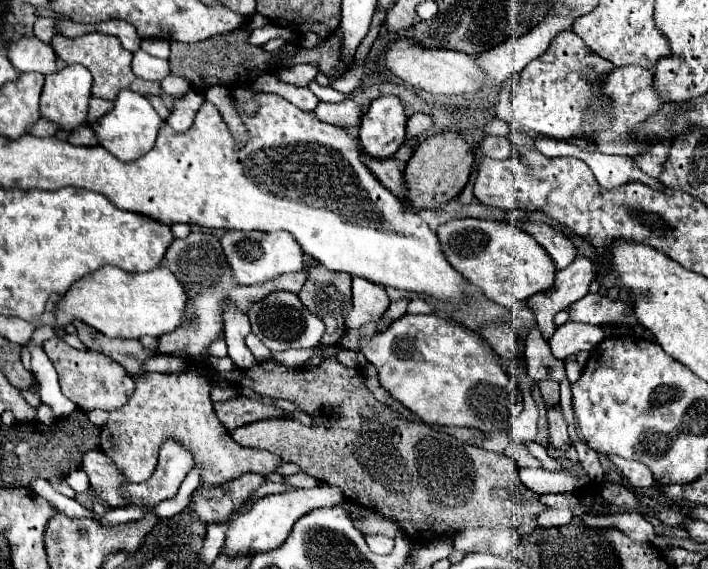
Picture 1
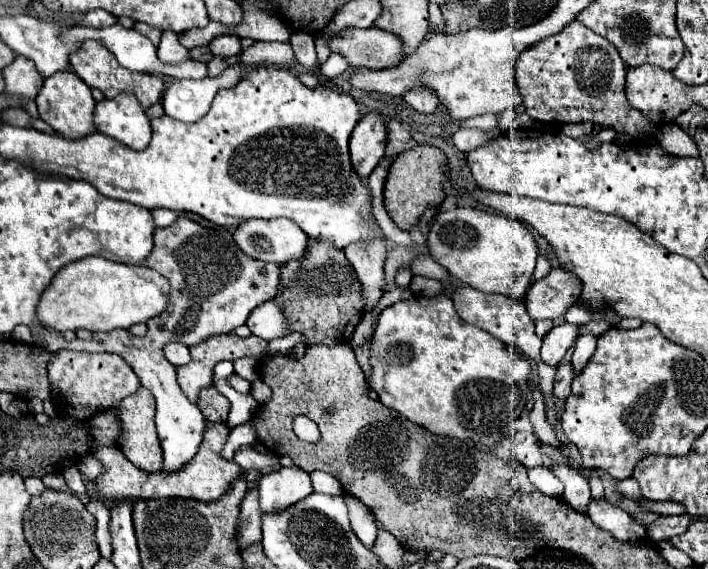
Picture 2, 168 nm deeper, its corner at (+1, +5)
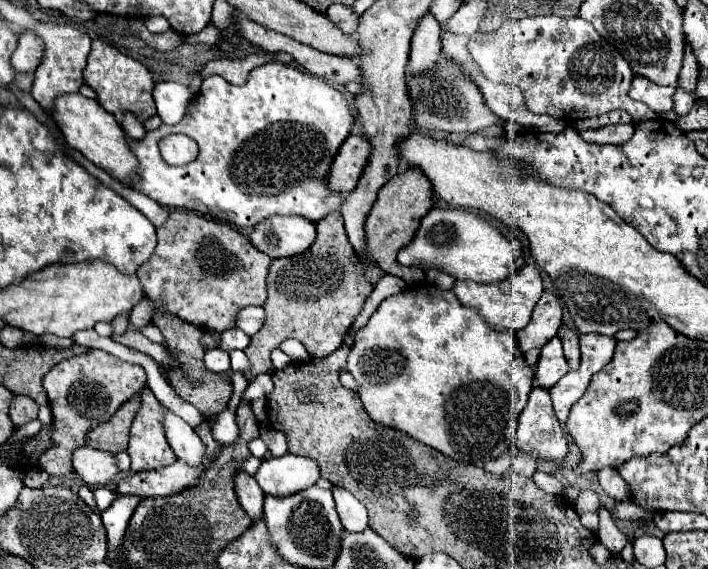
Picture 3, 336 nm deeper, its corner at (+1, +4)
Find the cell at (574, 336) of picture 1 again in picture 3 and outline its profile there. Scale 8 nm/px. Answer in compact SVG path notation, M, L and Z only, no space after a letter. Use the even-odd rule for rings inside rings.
M553 337L541 349L537 371L535 371L535 381L537 381L539 387L551 389L567 371L569 371L569 363L567 363L567 359L563 355L561 339L559 337Z

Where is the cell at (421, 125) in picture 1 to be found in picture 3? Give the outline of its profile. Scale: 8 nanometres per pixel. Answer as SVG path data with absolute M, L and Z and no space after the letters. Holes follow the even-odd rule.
M427 11L421 17L421 23L417 23L417 31L413 33L411 39L407 73L415 75L429 71L439 59L439 51L441 51L441 27L439 21L433 17L433 13Z

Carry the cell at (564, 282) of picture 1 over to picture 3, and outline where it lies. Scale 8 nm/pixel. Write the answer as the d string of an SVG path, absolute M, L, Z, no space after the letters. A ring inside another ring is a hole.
M543 293L529 325L517 333L521 351L527 353L533 347L543 347L547 341L551 341L557 335L557 329L561 327L561 305L559 299L553 293Z

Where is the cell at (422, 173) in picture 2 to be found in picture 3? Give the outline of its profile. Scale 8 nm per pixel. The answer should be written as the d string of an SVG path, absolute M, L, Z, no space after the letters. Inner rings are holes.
M407 169L401 175L395 175L385 187L381 187L377 201L373 203L373 209L367 215L365 221L365 259L379 265L385 273L405 279L407 283L421 283L425 279L425 273L421 269L401 267L397 263L397 253L409 241L415 237L415 231L419 227L419 221L427 215L427 211L433 207L433 191L431 181L419 171L419 169Z

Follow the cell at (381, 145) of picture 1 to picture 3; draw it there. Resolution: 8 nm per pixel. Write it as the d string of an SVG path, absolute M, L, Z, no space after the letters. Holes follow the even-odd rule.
M349 135L345 143L339 147L337 155L333 157L327 179L329 189L341 195L351 193L357 187L357 181L361 177L361 171L365 169L369 155L371 155L369 141L363 139L361 135Z

